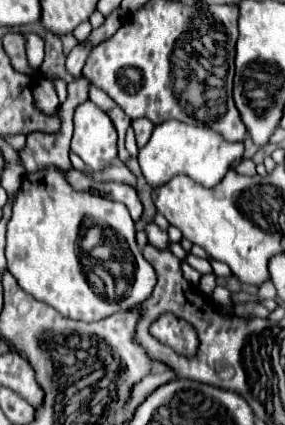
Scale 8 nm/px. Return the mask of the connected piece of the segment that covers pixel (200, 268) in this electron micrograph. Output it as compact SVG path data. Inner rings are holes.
M188 255L186 263L188 263L188 265L192 265L192 267L194 267L198 273L202 273L202 275L212 273L212 267L210 267L210 263L208 263L206 259L198 259L198 257L194 257L194 255Z

